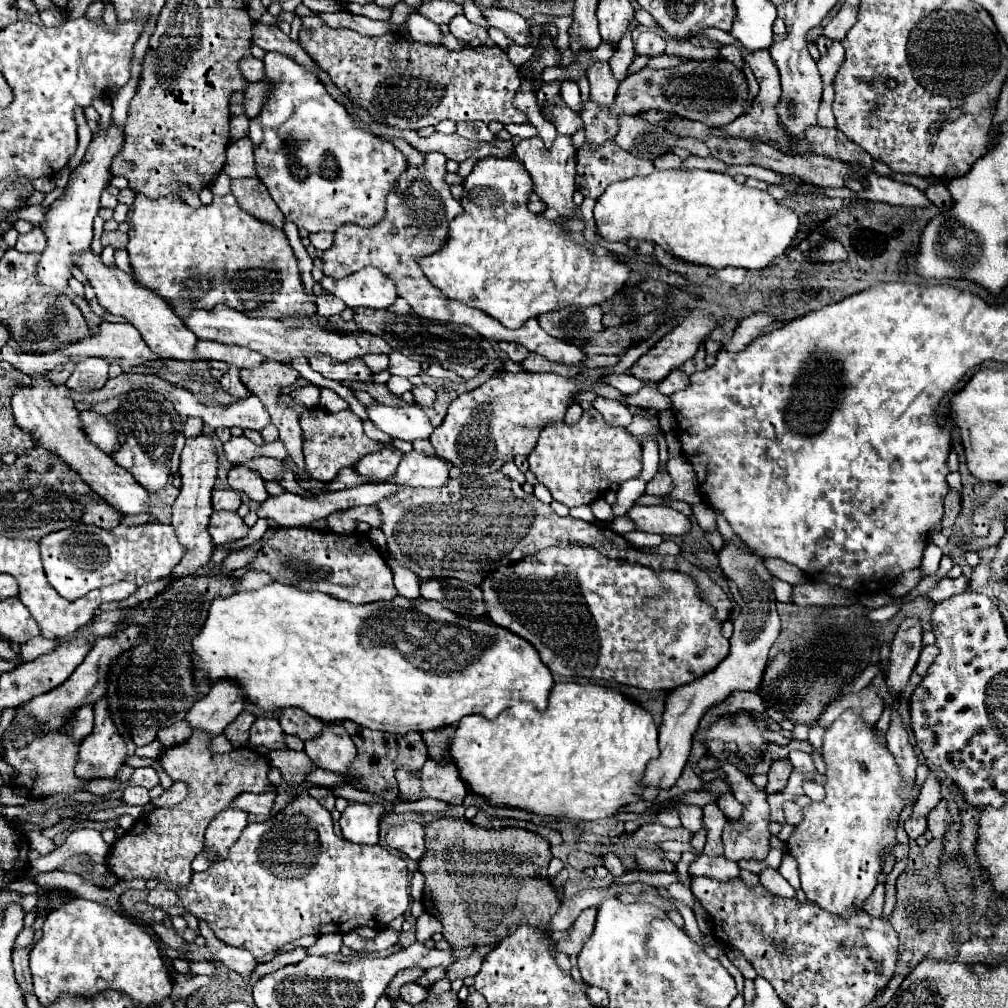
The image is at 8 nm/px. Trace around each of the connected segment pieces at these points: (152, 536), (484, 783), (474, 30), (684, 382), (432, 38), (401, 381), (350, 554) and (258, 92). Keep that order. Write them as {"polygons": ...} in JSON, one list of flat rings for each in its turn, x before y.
{"polygons":[[[158,522,128,528,120,526,114,530,90,528,88,532,74,532,74,528,68,528,40,538,38,544,46,578,66,600,78,600,94,588,110,586,120,580,134,582,136,586,162,580,170,574,174,564,180,562,180,556,184,556,174,528]],[[554,684,550,698,548,698,548,708,544,712,538,712,536,708,532,708,532,704,528,702,520,702,508,710,504,710,496,720,486,720,478,714,470,714,464,716,456,728,456,732,452,734,450,746,446,756,442,758,440,764,454,764,462,776,462,780,468,784,468,790,474,796,484,798,490,806,502,806,502,808,518,808,536,816,554,816,560,818,562,822,568,824,584,824,584,822,594,822,606,816,614,816,622,806,638,802,640,800,640,780,644,778,646,772,646,764,652,758,658,758,660,750,658,750,658,728,652,720,652,716,638,704,630,702,628,698,624,698,618,690,612,688,602,688,602,686,590,686,590,684]],[[464,14,454,16,454,18,450,20,448,28,450,28,450,32,452,32,460,42,470,42,472,38,482,38,482,40,488,38,486,30,480,28,480,26,476,26,476,24,472,24,472,22,468,22]],[[672,370,668,374,668,378,664,378,660,384,658,384,658,390,664,394,664,396,670,396,678,390,684,390,688,388,688,376,682,372,682,370]],[[412,12,408,16,406,28,408,28,410,36,416,42,430,42,430,44,438,44,440,42,440,28,432,20,420,16,418,12]],[[392,376,388,382,386,382,386,386,388,386,388,390,394,394,394,396,402,396,404,392,408,392,408,390,412,390,412,384,406,380,406,378,400,378,400,376]],[[308,526,280,528,274,536,264,540,262,548,248,566,250,570,270,574,280,584,292,584,304,592,324,592,352,604,392,600,396,596,392,570,388,568,384,556,380,556,370,540,358,534,342,536]],[[264,81,248,84,248,88,244,90,244,114,248,118,254,118,260,112,260,108,266,100,264,94,268,94,268,88,270,88,270,84]]]}

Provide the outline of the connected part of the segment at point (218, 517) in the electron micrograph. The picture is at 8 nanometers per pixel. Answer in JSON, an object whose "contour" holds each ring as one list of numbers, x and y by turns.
{"contour":[[214,512,210,518,208,530,214,544,226,544,238,538,244,538,250,528,244,524,244,520,236,512]]}

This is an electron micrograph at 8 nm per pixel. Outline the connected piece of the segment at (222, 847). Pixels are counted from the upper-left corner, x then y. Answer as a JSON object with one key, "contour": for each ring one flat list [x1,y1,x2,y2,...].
{"contour":[[236,808,222,810,206,830,204,852,208,854,208,858,212,862,224,860,224,856,228,856,228,850,238,840,246,824,248,824,248,814,238,812]]}

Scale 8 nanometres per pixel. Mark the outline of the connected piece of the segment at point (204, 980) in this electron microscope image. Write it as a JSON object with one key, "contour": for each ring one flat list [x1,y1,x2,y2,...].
{"contour":[[175,972,171,973,173,979,173,989,170,994,171,999,175,1003,179,999,186,999,189,995,195,993,199,988,210,983,212,977,208,975,194,975,192,978]]}

